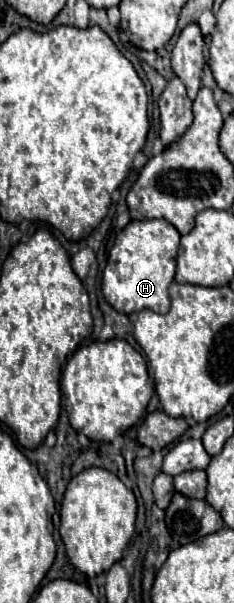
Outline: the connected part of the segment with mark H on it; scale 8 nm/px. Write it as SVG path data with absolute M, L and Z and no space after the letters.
M134 220L118 236L108 254L108 264L102 276L102 294L106 302L124 314L152 310L156 314L166 314L170 310L168 286L174 280L176 254L180 246L178 230L162 220Z

